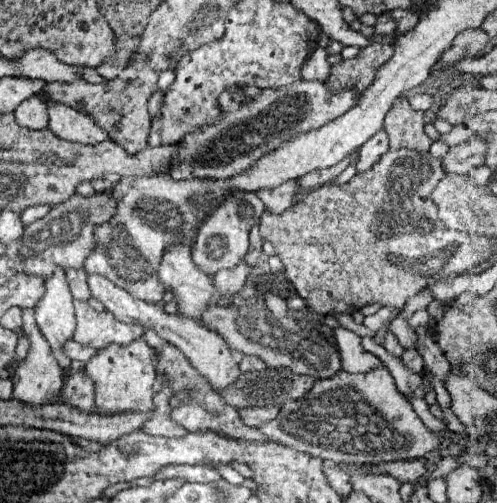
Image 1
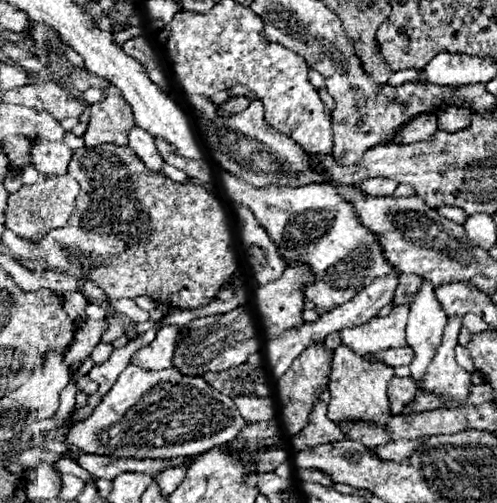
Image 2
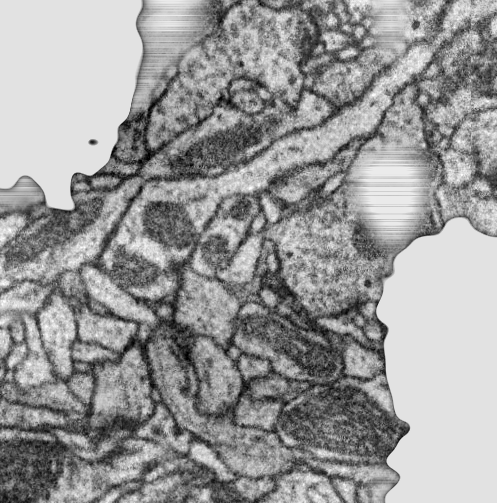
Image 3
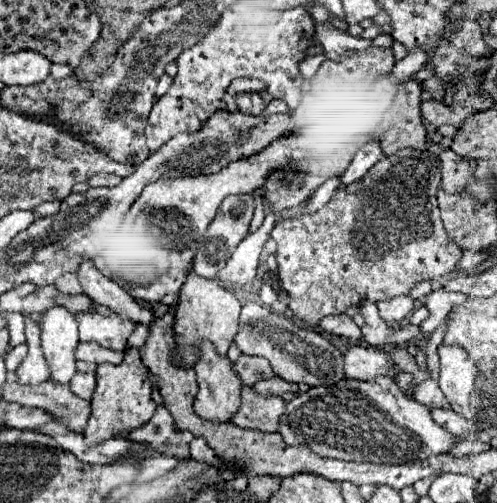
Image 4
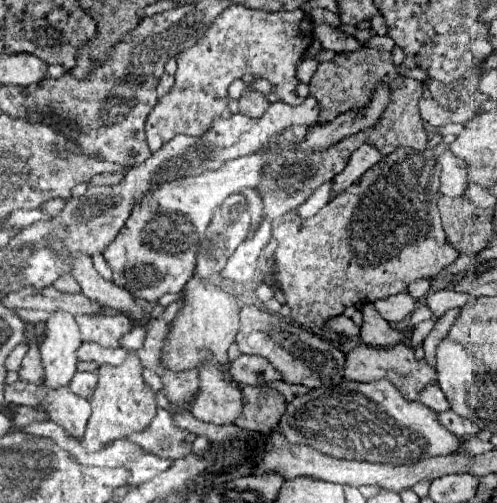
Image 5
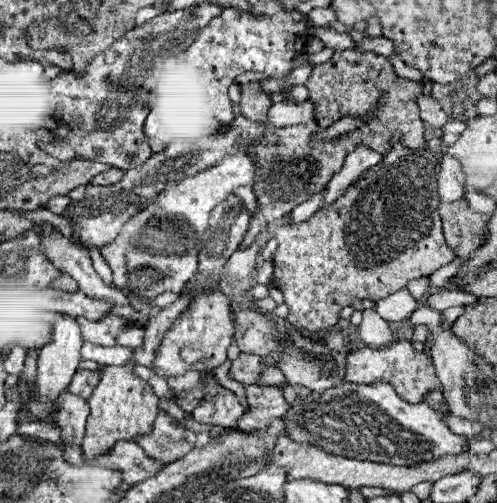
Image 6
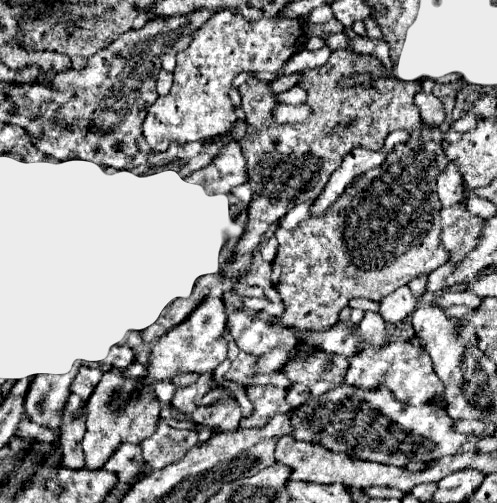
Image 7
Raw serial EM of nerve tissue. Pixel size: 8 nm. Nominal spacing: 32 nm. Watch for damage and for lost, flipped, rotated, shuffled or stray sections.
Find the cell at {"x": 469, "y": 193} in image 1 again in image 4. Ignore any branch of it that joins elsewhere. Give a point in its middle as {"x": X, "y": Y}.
{"x": 472, "y": 227}

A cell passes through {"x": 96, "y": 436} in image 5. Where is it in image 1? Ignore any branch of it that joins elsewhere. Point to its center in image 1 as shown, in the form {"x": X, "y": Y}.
{"x": 124, "y": 376}

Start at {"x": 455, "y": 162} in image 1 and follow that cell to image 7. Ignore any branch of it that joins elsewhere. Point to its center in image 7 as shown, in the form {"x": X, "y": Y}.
{"x": 451, "y": 182}

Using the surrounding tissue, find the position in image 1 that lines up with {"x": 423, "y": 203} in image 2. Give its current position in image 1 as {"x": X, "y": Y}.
{"x": 65, "y": 200}

